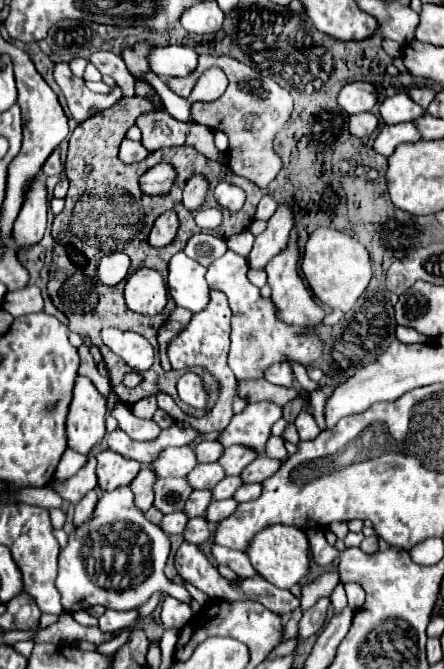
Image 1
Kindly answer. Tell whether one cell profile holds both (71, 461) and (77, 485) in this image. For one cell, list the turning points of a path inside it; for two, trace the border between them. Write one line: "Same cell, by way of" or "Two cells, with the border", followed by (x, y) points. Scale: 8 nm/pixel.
Two cells, with the border (54, 478), (65, 480), (73, 477), (87, 462), (86, 456)

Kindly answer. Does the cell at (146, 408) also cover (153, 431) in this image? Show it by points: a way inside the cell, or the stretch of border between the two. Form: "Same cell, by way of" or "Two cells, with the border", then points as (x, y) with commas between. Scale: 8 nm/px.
Two cells, with the border (129, 405), (131, 413), (133, 413), (135, 417), (140, 417), (143, 419), (153, 419)

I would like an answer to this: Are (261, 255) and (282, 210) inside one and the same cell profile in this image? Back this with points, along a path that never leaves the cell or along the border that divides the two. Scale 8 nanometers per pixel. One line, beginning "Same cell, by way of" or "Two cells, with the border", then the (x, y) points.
Same cell, by way of (275, 245)

